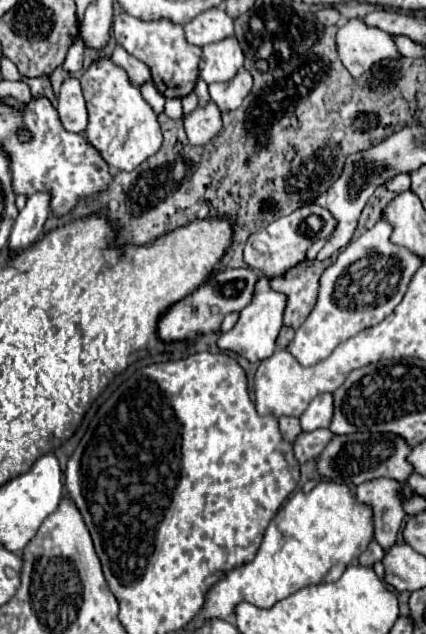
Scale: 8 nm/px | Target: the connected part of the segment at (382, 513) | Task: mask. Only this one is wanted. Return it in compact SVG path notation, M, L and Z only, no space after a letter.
M371 479L369 483L361 483L355 489L355 495L361 503L367 503L375 511L375 541L389 549L399 533L401 521L405 517L401 495L403 483L395 479Z

